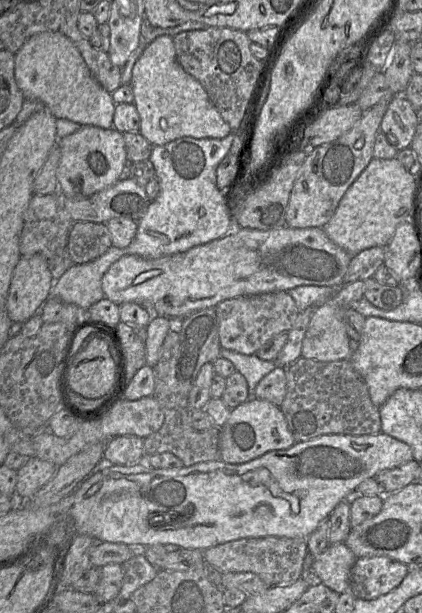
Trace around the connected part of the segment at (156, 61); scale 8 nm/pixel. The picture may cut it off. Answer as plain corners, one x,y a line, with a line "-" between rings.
169,35
155,38
143,50
132,68
130,87
140,117
139,133
152,146
181,137
222,139
231,132
204,87
178,63
173,37

